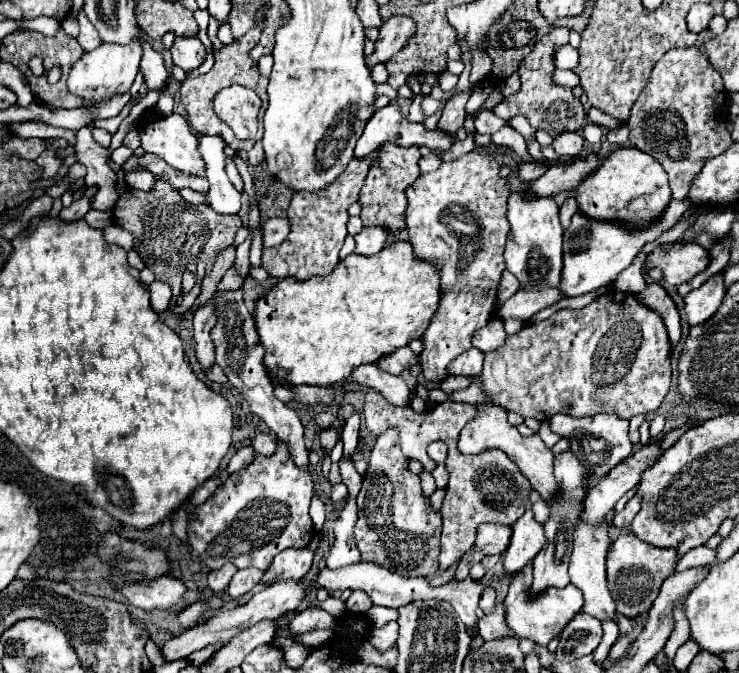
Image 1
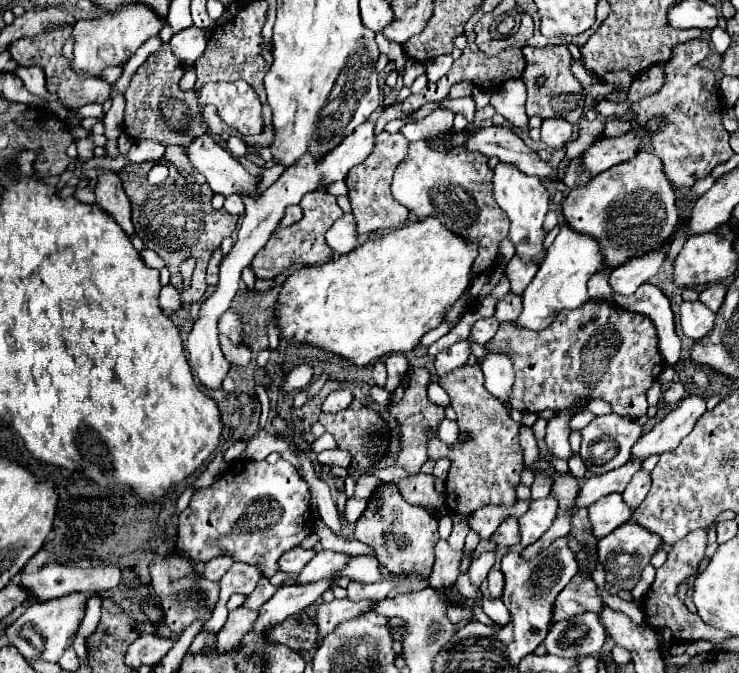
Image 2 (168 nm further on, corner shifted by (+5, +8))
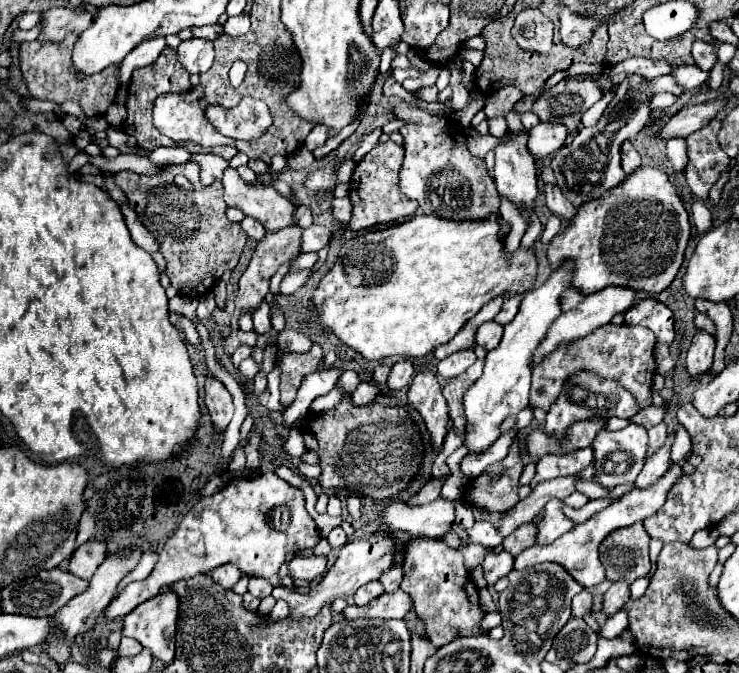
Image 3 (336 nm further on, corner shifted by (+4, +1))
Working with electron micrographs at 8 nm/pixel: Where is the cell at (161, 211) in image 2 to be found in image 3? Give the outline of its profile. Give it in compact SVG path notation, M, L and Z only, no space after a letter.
M186 162L182 166L168 166L154 176L140 176L136 172L124 170L124 172L118 172L114 178L116 178L116 184L130 198L130 206L140 216L140 222L156 236L156 240L160 244L160 252L168 264L166 274L172 280L172 286L178 288L184 296L198 298L198 296L204 296L220 280L220 276L226 270L236 268L248 236L244 236L244 230L240 228L240 224L234 224L226 218L226 204L222 198L224 188L222 188L220 180L214 180L208 188L202 188L198 184L196 186L180 186L176 182L176 176L180 176L184 172L196 172L196 178L198 178L200 166L196 162Z

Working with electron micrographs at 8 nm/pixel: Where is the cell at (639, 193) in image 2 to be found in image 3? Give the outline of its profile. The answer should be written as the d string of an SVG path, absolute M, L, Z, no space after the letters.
M640 166L622 182L622 186L612 188L602 198L580 206L574 220L558 236L552 238L546 254L552 270L562 268L562 264L568 260L574 262L570 286L584 296L600 292L606 286L624 286L636 292L642 290L660 294L672 284L682 266L684 250L690 240L690 228L692 226L688 220L688 212L682 206L682 200L668 176L654 166Z

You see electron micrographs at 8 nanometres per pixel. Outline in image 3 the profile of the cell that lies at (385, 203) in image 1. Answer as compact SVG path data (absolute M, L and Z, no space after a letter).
M388 140L384 144L378 144L374 150L370 150L364 156L362 162L358 162L350 180L350 194L348 194L354 206L352 220L348 224L352 230L362 230L374 224L386 224L386 222L396 222L414 216L414 212L418 210L416 200L406 198L398 188L398 172L402 160L404 160L404 148Z

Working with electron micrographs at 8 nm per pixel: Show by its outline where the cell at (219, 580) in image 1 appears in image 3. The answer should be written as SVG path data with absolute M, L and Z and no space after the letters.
M224 564L224 566L216 568L216 570L212 570L210 576L212 576L212 580L214 580L218 586L230 590L230 588L242 578L242 572L240 572L234 564Z

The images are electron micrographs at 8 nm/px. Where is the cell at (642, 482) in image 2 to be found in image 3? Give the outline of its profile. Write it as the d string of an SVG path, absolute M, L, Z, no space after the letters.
M674 432L668 434L664 446L660 450L656 450L644 464L642 472L638 474L638 480L636 480L636 488L646 488L650 484L654 484L670 466L670 448L672 448L672 436Z

